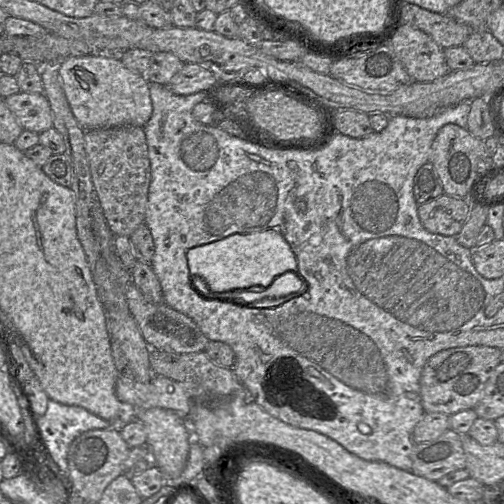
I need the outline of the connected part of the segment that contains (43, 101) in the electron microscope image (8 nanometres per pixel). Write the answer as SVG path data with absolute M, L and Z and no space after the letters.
M21 92L5 98L5 103L24 130L38 134L53 126L53 115L44 93Z

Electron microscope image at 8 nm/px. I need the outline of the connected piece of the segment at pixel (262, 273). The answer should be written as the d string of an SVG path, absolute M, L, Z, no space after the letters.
M271 228L230 233L228 238L189 249L186 257L192 282L199 277L214 293L258 285L267 287L286 271L297 273L297 260L291 247L279 231Z

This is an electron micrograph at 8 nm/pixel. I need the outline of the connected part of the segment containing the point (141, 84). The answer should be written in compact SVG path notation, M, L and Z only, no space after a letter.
M84 55L63 59L57 70L72 112L84 130L107 129L119 126L144 127L152 115L149 82L144 75L124 66L119 55Z

